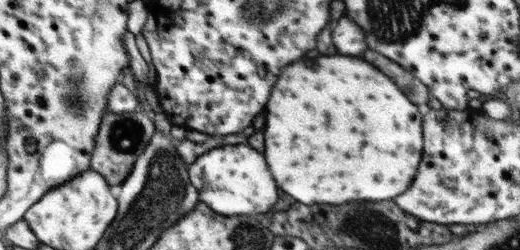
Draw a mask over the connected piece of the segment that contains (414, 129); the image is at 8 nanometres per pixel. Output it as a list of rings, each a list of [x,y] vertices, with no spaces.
[[[336,54],[336,56],[318,56],[314,60],[300,60],[300,62],[286,66],[282,70],[278,82],[272,88],[272,94],[270,94],[270,100],[266,106],[266,130],[264,130],[266,150],[264,150],[264,156],[266,156],[266,162],[270,166],[270,172],[272,172],[272,178],[276,180],[276,184],[286,194],[290,194],[292,198],[296,198],[302,204],[346,204],[352,200],[370,200],[370,202],[392,200],[410,188],[410,184],[418,172],[423,156],[423,115],[424,109],[418,110],[388,76],[384,76],[380,70],[376,70],[372,64],[368,64],[360,58]]]

